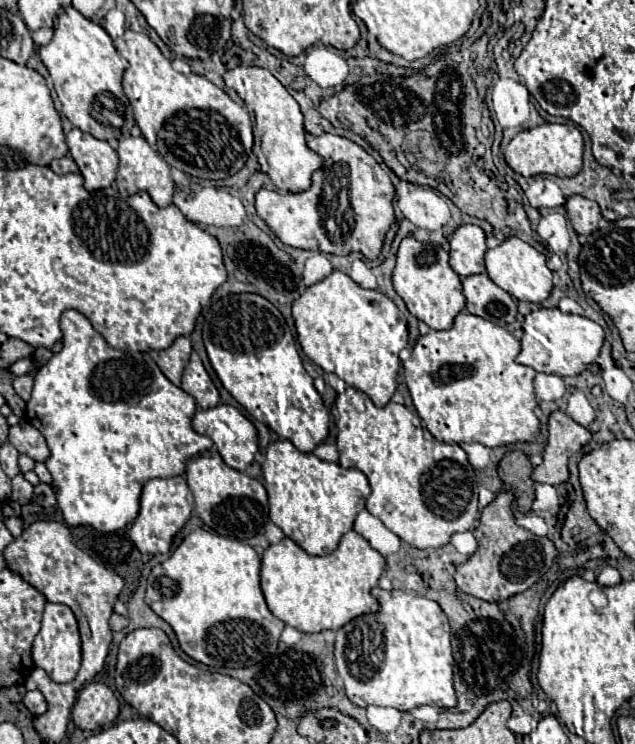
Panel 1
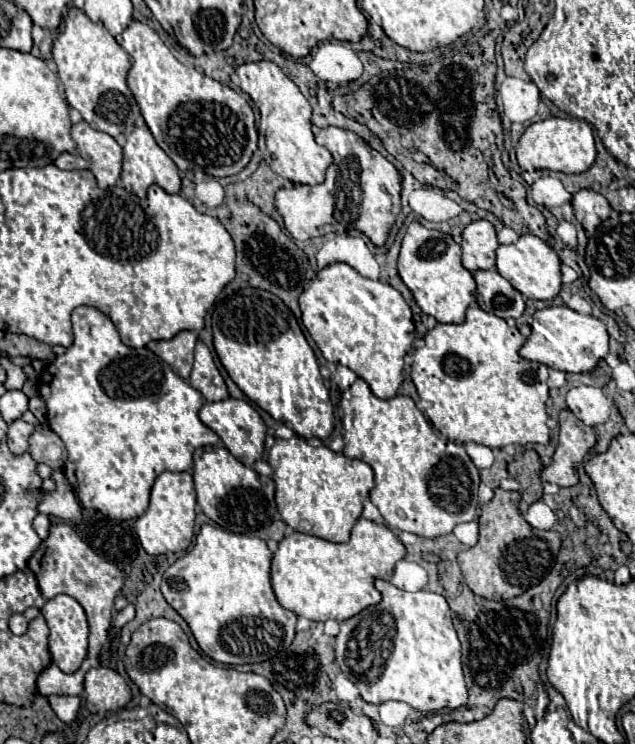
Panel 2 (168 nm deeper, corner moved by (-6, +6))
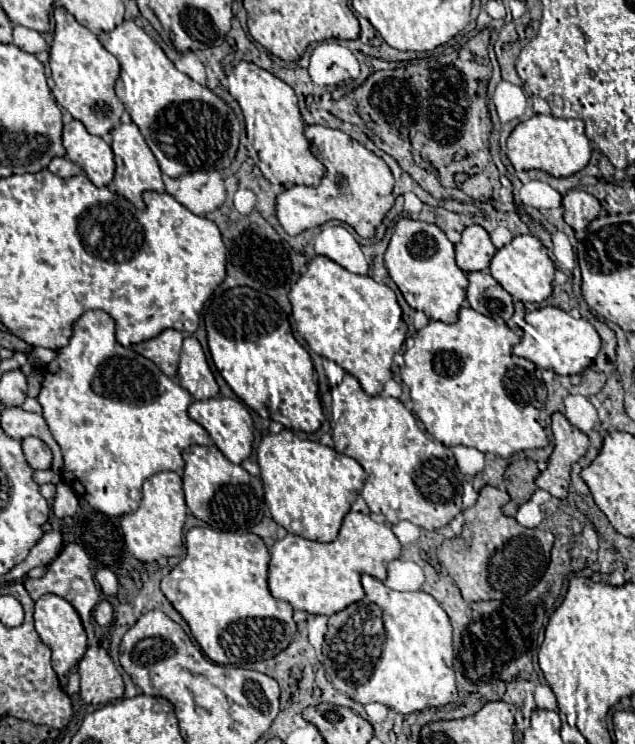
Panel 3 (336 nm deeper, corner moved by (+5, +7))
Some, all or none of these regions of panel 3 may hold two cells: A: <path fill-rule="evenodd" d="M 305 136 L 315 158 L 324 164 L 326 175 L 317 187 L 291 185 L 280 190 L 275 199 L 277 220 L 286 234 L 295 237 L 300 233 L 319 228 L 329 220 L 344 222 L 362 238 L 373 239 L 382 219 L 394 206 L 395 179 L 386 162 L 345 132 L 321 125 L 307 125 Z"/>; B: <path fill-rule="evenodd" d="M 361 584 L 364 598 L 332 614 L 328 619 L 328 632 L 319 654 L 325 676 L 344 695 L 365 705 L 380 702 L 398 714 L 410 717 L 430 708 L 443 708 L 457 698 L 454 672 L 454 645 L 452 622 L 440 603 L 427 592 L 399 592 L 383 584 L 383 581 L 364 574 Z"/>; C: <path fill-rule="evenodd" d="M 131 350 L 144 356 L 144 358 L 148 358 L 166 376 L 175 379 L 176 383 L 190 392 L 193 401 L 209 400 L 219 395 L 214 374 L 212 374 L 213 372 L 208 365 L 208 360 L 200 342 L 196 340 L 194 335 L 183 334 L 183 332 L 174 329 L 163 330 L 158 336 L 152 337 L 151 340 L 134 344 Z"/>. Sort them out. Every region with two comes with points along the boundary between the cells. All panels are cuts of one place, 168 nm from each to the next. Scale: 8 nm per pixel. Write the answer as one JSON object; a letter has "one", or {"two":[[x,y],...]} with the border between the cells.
{"A":"one","B":"one","C":{"two":[[185,334],[179,351],[175,378]]}}

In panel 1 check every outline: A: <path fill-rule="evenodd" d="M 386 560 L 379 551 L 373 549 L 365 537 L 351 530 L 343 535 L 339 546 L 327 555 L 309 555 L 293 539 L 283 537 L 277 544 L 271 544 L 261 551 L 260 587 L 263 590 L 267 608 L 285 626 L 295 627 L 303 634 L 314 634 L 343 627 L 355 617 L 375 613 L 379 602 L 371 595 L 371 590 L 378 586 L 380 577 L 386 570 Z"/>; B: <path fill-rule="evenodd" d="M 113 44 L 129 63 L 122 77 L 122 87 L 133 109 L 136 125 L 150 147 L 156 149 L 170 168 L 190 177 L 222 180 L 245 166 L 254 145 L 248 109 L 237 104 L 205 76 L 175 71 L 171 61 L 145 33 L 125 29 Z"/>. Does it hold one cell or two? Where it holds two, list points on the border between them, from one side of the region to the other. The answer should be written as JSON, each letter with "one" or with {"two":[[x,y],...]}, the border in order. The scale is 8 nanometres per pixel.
{"A":"one","B":"one"}

